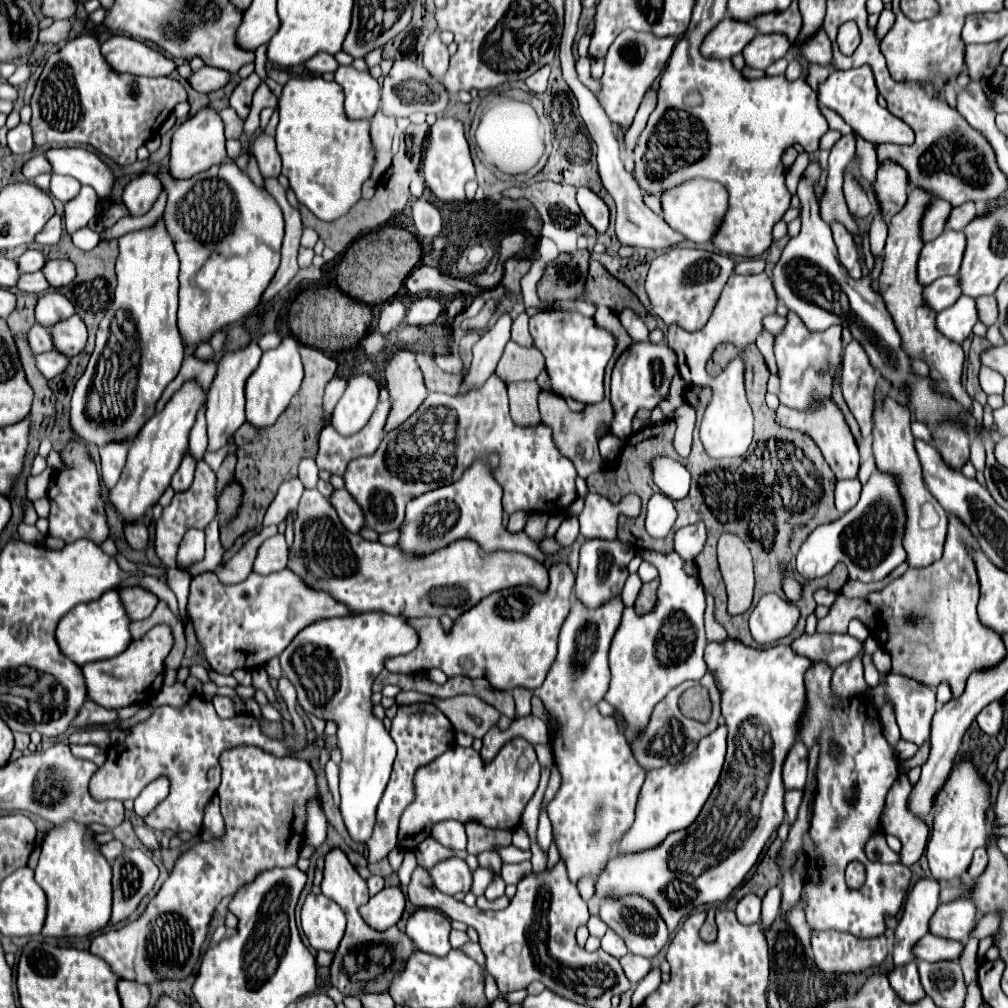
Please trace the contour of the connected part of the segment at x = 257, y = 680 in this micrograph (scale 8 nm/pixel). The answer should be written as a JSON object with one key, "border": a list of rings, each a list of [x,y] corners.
{"border":[[[256,670],[256,676],[254,676],[254,686],[266,694],[268,701],[271,704],[276,702],[276,694],[272,686],[270,686],[270,680],[268,680],[266,670]]]}

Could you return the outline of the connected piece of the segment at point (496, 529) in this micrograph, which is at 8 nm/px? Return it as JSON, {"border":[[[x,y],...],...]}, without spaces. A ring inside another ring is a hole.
{"border":[[[490,454],[488,464],[474,462],[470,470],[464,472],[464,476],[450,484],[442,486],[438,490],[430,490],[406,506],[406,518],[404,528],[400,526],[400,538],[396,546],[406,554],[430,554],[438,548],[444,548],[456,540],[470,538],[484,552],[496,552],[496,550],[516,550],[522,554],[528,554],[536,558],[538,562],[544,562],[548,558],[546,552],[540,550],[540,544],[522,534],[510,534],[502,526],[502,488],[496,484],[494,476],[490,474],[490,468],[498,466],[498,454]],[[430,530],[430,536],[426,534]]]}

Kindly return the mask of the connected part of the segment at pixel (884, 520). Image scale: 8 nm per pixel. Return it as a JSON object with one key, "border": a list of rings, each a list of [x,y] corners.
{"border":[[[876,470],[862,488],[858,504],[850,512],[846,512],[836,522],[818,526],[804,540],[796,556],[796,570],[804,578],[818,578],[826,576],[836,562],[846,562],[850,580],[860,582],[884,580],[896,566],[900,566],[906,560],[906,552],[902,548],[904,524],[906,514],[894,476]]]}

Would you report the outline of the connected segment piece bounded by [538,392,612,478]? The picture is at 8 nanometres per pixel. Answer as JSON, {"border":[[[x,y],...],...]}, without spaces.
{"border":[[[540,392],[538,406],[540,406],[542,422],[548,424],[554,430],[554,440],[556,440],[558,448],[574,462],[574,466],[578,470],[578,476],[586,478],[586,476],[590,476],[590,474],[604,468],[604,460],[600,456],[598,448],[597,429],[600,422],[610,424],[610,420],[612,420],[612,406],[610,406],[608,396],[602,400],[602,404],[586,406],[586,412],[572,412],[560,396],[556,396],[552,392]]]}

